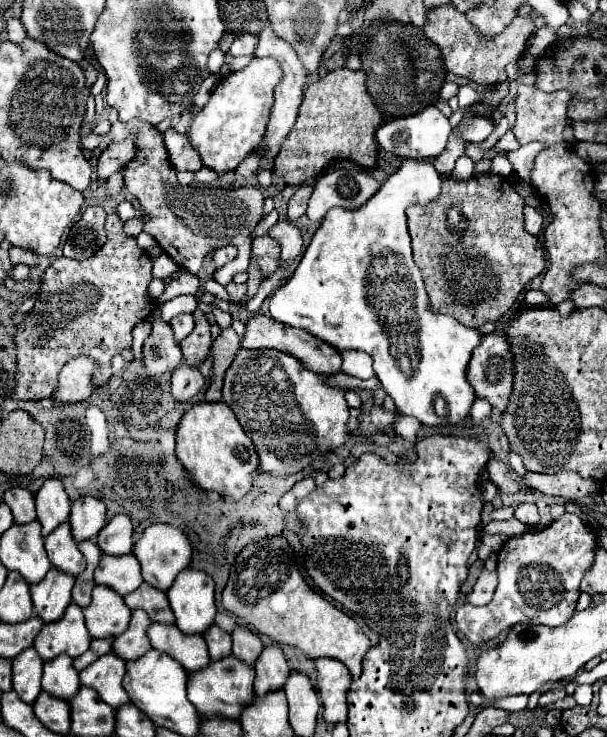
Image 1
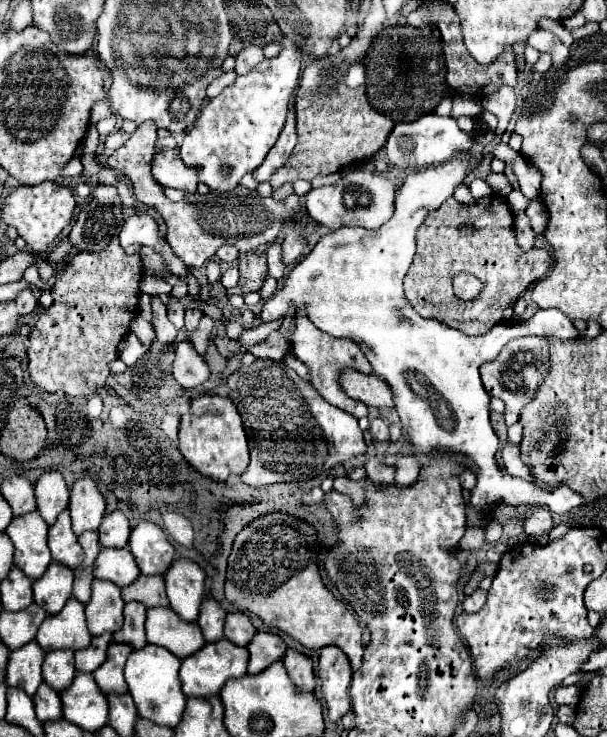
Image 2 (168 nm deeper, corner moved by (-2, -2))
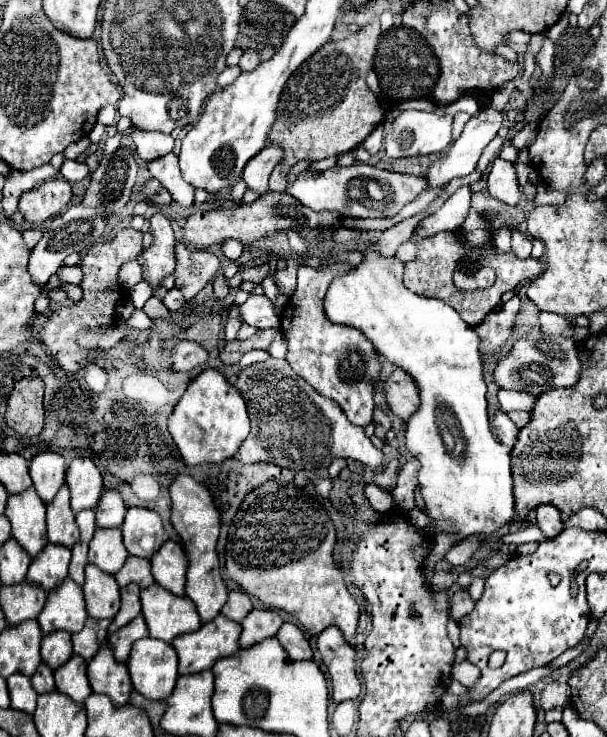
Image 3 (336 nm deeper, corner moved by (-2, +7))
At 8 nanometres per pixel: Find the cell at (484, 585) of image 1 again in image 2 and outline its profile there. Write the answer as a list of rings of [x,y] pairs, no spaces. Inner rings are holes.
[[[477,589],[473,595],[469,595],[465,601],[463,601],[463,611],[467,613],[475,613],[475,611],[481,611],[481,607],[485,605],[485,599],[487,599],[487,593]]]

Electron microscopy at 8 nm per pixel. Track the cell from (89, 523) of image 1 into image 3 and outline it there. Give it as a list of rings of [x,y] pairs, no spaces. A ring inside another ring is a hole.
[[[75,458],[71,462],[67,468],[67,486],[71,490],[71,510],[75,514],[93,510],[105,492],[101,472],[89,458]]]

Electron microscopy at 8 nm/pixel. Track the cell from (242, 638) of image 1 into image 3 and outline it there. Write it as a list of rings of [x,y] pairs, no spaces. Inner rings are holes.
[[[229,592],[229,600],[227,600],[227,604],[223,606],[223,610],[221,610],[221,614],[225,616],[225,618],[229,618],[229,620],[233,620],[233,622],[241,622],[247,614],[249,614],[249,610],[253,608],[253,604],[251,604],[251,600],[249,600],[249,596],[245,594],[245,592]]]

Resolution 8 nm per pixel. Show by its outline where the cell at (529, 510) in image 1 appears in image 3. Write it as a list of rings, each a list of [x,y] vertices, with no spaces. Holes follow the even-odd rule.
[[[545,504],[545,506],[539,506],[537,510],[537,526],[541,528],[541,532],[547,536],[547,538],[553,538],[561,532],[561,512],[557,512],[557,508],[553,508],[551,504]]]

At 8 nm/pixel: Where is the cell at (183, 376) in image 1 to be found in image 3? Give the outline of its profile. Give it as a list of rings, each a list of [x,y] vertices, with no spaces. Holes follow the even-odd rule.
[[[181,340],[173,352],[173,370],[175,372],[189,372],[195,366],[205,364],[207,358],[209,358],[209,352],[201,344],[191,342],[191,340]]]

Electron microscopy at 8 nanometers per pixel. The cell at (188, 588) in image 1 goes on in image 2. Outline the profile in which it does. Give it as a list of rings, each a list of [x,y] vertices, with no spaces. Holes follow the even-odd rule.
[[[175,559],[163,579],[171,609],[185,621],[197,621],[201,599],[207,595],[203,569],[189,559]]]

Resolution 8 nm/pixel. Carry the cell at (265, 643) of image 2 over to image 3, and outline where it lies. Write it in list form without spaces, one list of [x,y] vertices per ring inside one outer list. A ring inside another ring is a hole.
[[[253,608],[249,612],[249,616],[241,622],[241,648],[251,648],[259,642],[263,642],[265,638],[273,638],[277,634],[277,630],[281,628],[283,620],[279,614],[273,614],[273,610],[265,610],[265,608]]]

